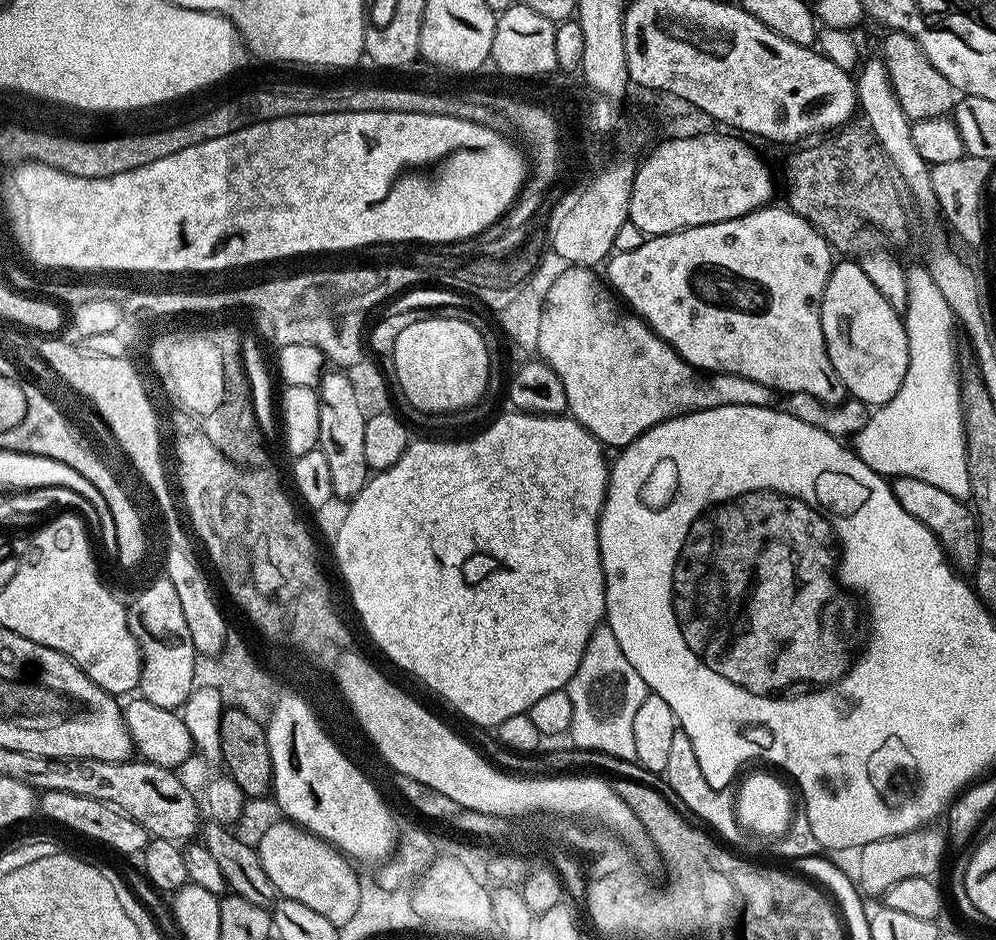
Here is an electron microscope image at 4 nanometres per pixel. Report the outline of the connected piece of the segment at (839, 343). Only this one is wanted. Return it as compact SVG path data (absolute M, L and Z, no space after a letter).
M841 259L828 275L822 298L822 334L826 338L830 362L834 362L834 370L838 370L838 378L842 378L845 389L855 399L867 406L879 406L890 402L890 398L898 394L898 386L902 386L902 378L906 378L908 365L908 339L904 322L901 313L896 312L894 306L882 298L882 294L878 294L878 286L866 278L862 266L855 259Z

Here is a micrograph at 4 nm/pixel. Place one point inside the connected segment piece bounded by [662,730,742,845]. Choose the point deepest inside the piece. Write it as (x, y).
(716, 806)

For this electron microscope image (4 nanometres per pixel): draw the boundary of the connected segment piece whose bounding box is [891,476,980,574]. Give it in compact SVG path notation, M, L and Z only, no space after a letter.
M898 476L891 485L891 495L902 502L902 510L906 514L914 514L918 522L926 525L940 539L952 567L964 574L971 573L980 557L980 530L973 509L965 501L946 494L946 490L930 486L930 482L918 482L918 478Z

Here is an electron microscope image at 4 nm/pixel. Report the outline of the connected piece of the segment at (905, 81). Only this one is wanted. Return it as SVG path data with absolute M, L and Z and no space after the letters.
M889 31L887 35L884 45L878 52L889 72L889 80L897 94L898 102L901 103L902 110L913 122L947 117L958 100L958 93L951 82L933 66L930 58L926 58L922 46L918 46L918 42L910 38L910 34Z

